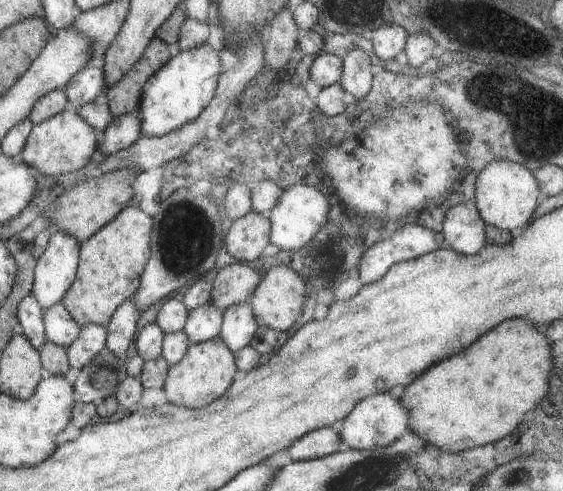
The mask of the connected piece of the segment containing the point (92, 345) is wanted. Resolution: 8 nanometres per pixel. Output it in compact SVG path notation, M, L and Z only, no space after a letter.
M99 324L80 327L77 336L65 347L69 367L81 370L104 346L106 328Z

